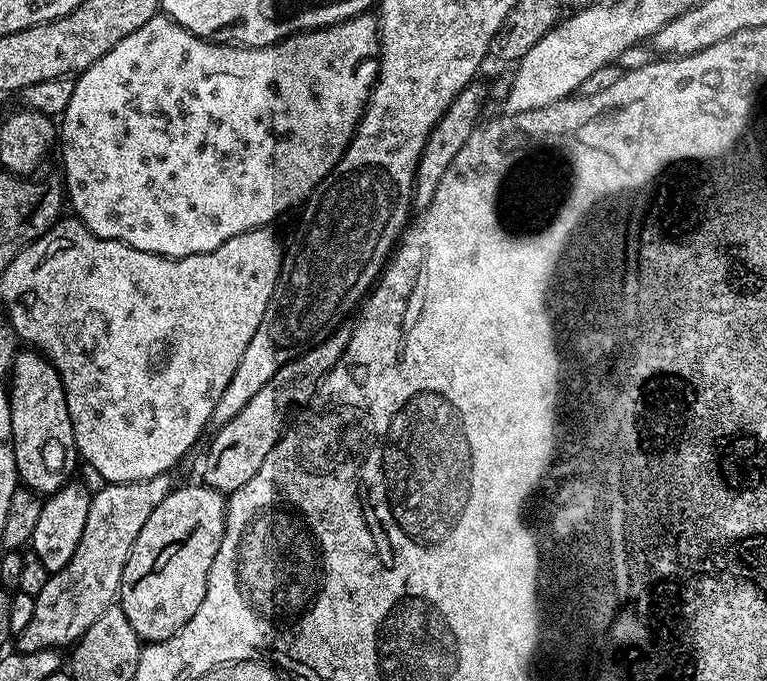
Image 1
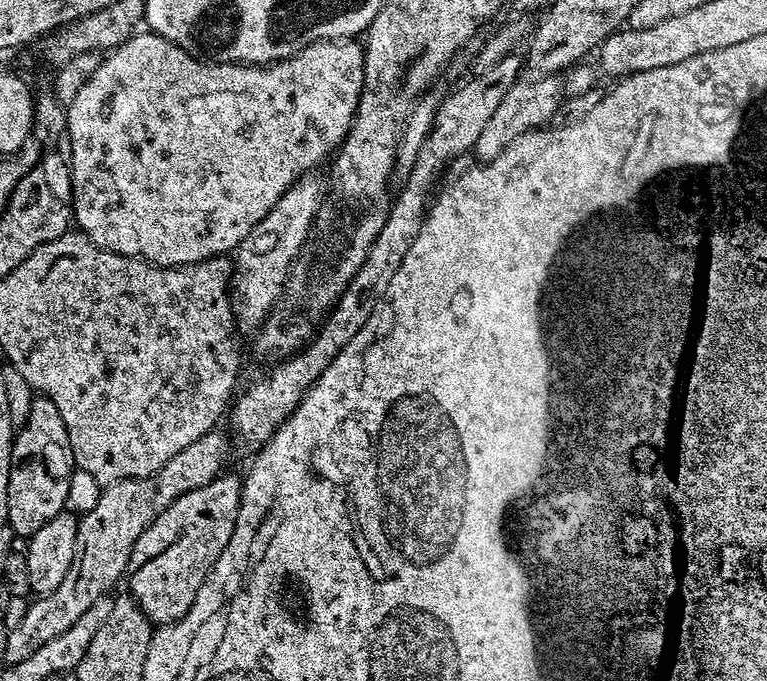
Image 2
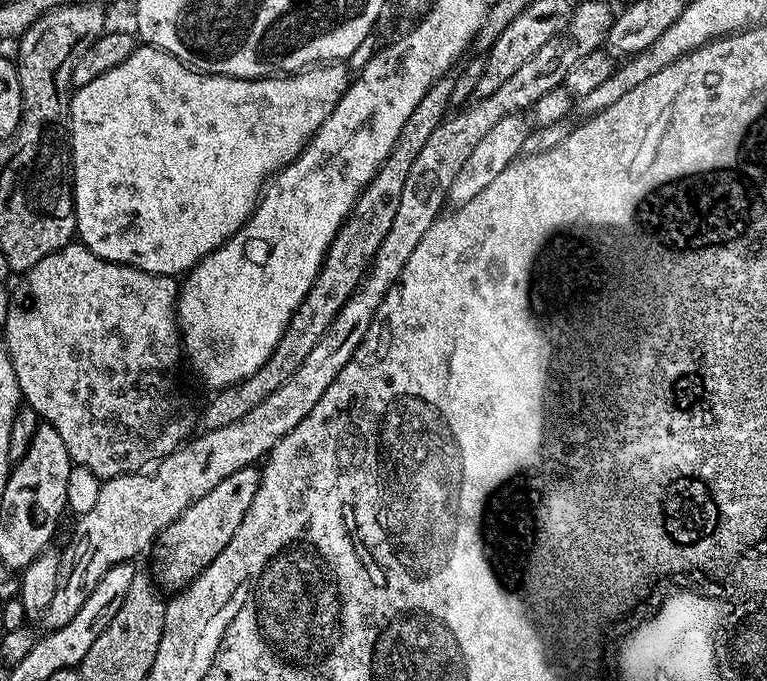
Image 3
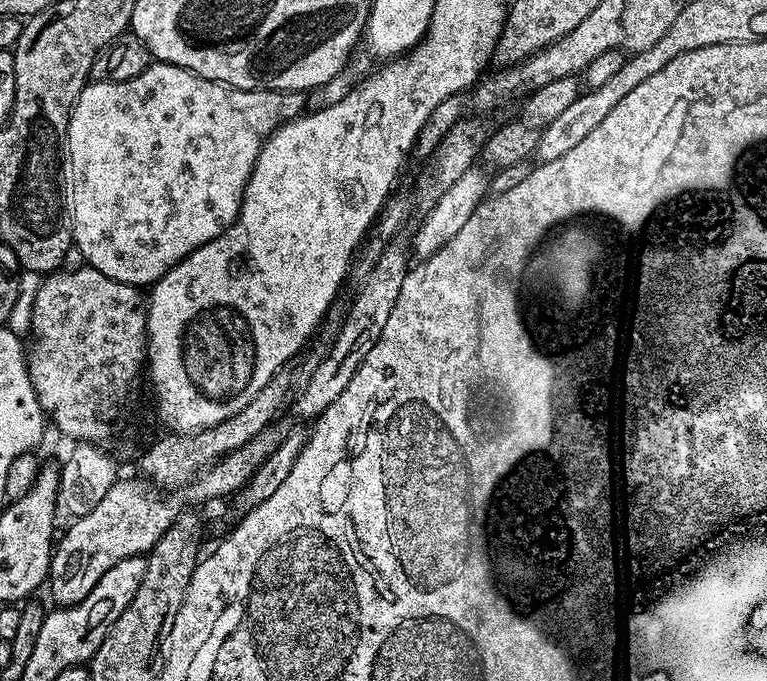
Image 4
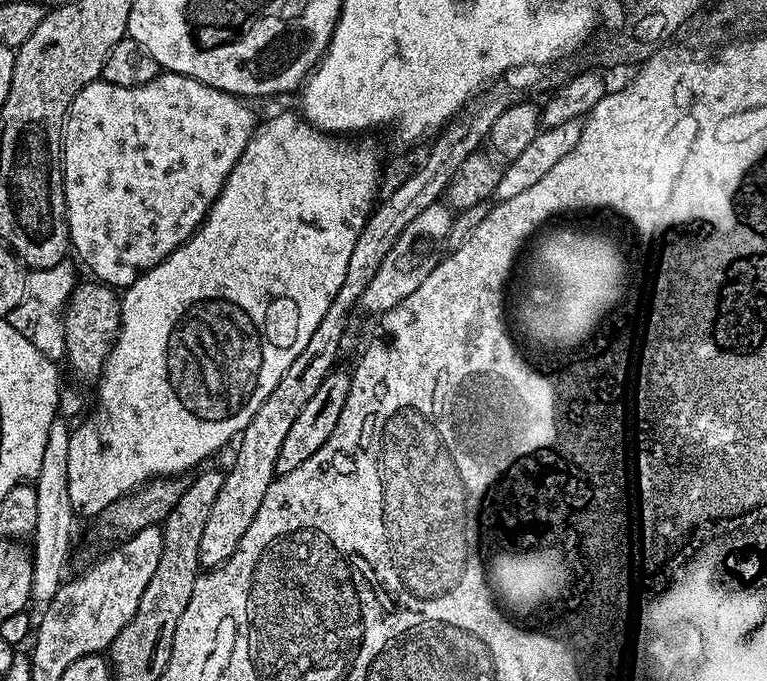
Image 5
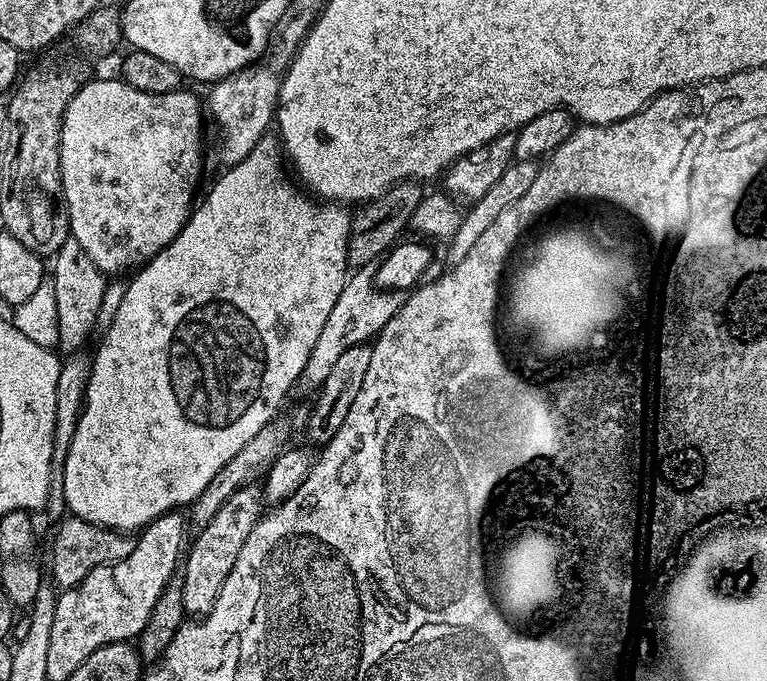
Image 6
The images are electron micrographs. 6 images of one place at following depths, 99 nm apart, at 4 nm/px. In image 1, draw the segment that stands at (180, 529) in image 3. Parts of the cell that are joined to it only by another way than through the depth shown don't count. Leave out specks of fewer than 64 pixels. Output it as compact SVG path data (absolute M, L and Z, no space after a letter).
M197 482L188 484L185 488L173 487L172 491L166 494L166 498L162 498L162 502L154 506L154 514L146 518L146 526L138 530L138 538L134 538L134 546L126 558L118 593L118 606L124 611L126 618L130 618L130 626L134 626L141 641L157 644L171 636L179 636L182 626L186 626L186 622L190 622L190 618L198 614L202 598L208 596L206 582L210 566L216 564L220 543L224 541L225 515L225 493L216 492Z

